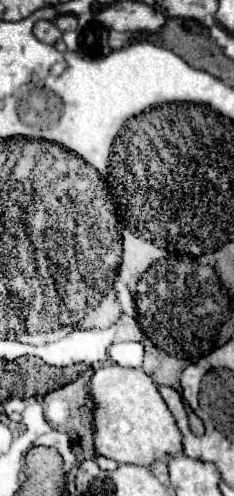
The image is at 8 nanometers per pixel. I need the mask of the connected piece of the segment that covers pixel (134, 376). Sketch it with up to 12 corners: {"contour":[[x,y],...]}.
{"contour":[[96,369],[96,455],[152,465],[182,451],[142,369]]}

